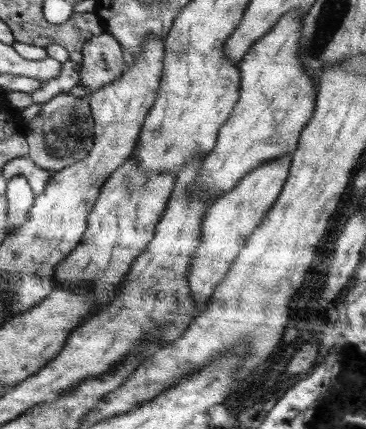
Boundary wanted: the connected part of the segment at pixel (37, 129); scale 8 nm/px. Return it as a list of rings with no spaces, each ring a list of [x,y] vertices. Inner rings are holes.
[[[68,92],[58,94],[41,105],[38,115],[27,126],[27,157],[51,173],[83,160],[94,145],[94,120],[89,96],[75,98]]]

